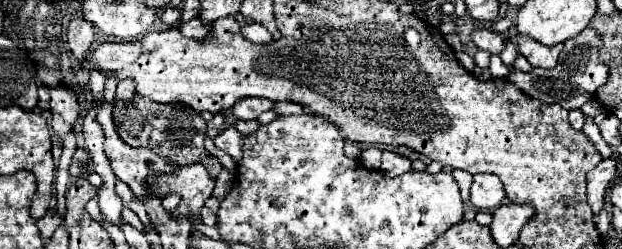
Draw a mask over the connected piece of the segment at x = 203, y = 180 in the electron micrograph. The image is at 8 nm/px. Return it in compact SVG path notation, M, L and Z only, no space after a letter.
M192 163L186 167L178 167L170 175L154 175L150 177L150 191L160 199L166 193L182 195L182 205L178 205L178 213L172 213L178 219L184 219L186 211L196 211L204 207L204 201L212 195L214 177L210 177L208 169L202 163Z

